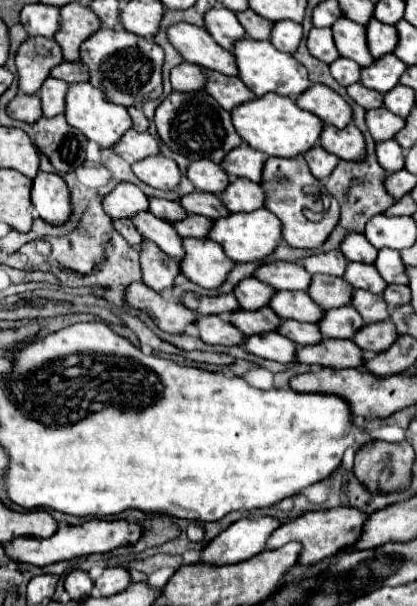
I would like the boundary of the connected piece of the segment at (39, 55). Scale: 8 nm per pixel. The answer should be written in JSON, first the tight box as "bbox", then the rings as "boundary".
{"bbox":[16,37,64,93],"boundary":[[[30,37],[16,53],[16,67],[22,93],[38,93],[54,65],[64,61],[62,49],[54,39]]]}

